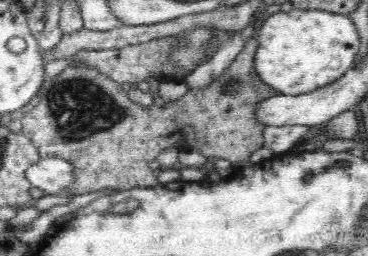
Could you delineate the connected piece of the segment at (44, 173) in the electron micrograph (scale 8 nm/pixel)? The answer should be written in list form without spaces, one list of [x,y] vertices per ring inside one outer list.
[[[47,156],[27,168],[26,177],[31,186],[40,188],[45,194],[63,195],[73,180],[73,171],[67,159]]]

